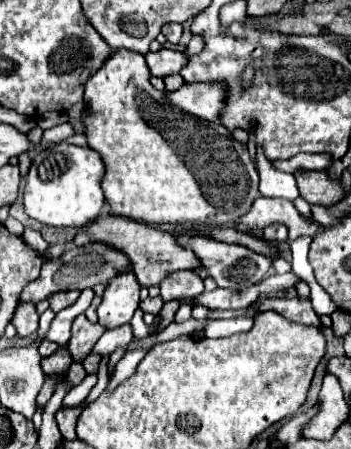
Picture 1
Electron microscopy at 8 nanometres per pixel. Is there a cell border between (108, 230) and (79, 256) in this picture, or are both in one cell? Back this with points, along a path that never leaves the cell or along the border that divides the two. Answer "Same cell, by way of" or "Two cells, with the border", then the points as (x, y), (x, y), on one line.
Two cells, with the border (75, 246), (84, 246), (91, 242), (110, 244), (112, 247), (121, 249), (129, 256), (130, 261), (133, 263), (133, 270)

